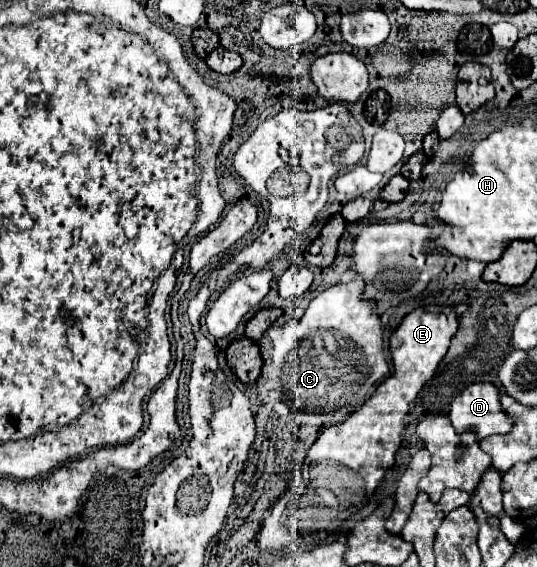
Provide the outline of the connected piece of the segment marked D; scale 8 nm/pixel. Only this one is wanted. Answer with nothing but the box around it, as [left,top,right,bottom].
[448,382,510,440]

